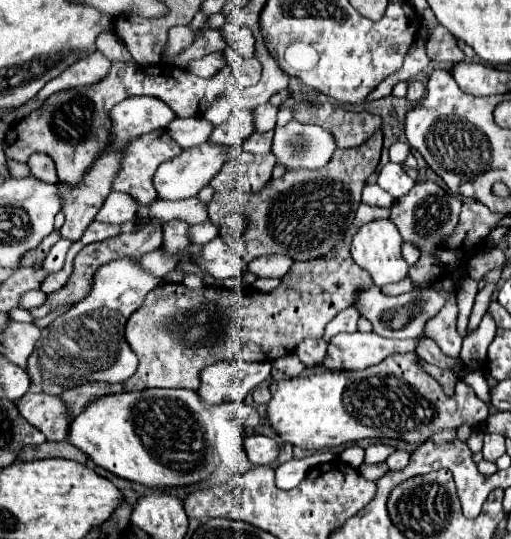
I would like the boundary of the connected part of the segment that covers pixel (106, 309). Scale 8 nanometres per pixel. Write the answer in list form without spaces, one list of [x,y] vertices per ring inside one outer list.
[[[117,259],[115,263],[103,265],[95,273],[95,283],[93,283],[91,293],[83,301],[79,301],[69,313],[57,317],[49,327],[41,329],[41,339],[37,341],[37,347],[33,355],[29,357],[27,371],[29,371],[31,383],[37,385],[45,393],[61,395],[63,391],[77,387],[79,383],[87,383],[87,381],[107,381],[107,383],[127,381],[135,373],[139,361],[137,355],[131,351],[129,343],[125,341],[125,323],[129,315],[143,303],[145,295],[161,283],[163,279],[157,279],[145,273],[139,267],[139,261],[133,261],[133,259]]]

